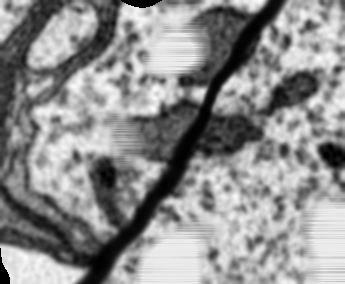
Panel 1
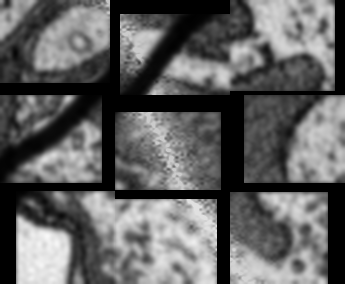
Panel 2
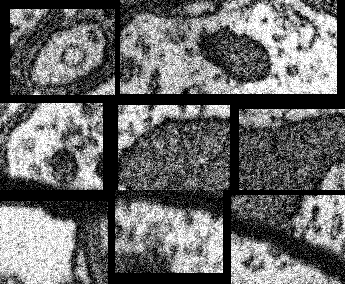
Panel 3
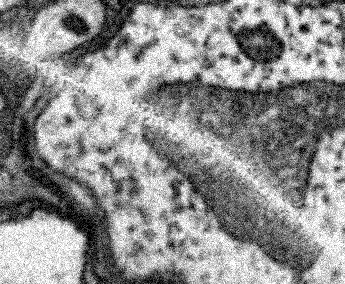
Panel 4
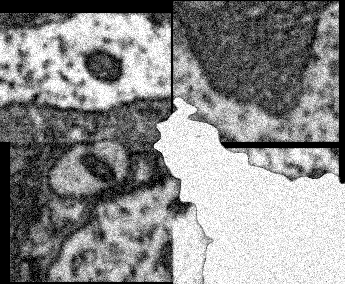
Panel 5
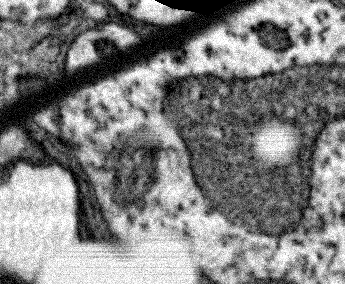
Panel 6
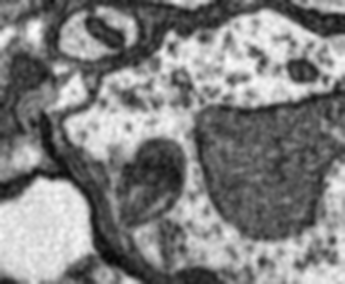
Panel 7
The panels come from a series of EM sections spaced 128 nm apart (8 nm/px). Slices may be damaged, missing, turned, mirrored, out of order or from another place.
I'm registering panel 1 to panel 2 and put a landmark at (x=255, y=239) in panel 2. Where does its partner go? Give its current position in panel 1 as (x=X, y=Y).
(x=269, y=243)

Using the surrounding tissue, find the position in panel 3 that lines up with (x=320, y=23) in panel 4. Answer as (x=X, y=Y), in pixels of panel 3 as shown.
(x=313, y=42)

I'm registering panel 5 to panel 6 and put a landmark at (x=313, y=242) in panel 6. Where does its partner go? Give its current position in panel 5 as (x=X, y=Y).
(x=314, y=112)

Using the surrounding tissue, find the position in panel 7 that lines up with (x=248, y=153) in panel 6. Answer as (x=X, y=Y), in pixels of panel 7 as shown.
(x=259, y=169)

